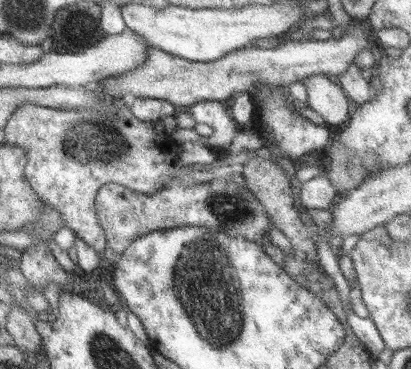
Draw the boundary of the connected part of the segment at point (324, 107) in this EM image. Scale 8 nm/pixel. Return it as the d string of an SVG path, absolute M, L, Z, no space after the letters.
M311 75L308 79L302 81L306 86L308 99L305 102L315 112L323 118L327 126L337 128L339 125L343 126L349 121L349 112L351 112L351 102L342 86L339 83L332 81L328 75Z

